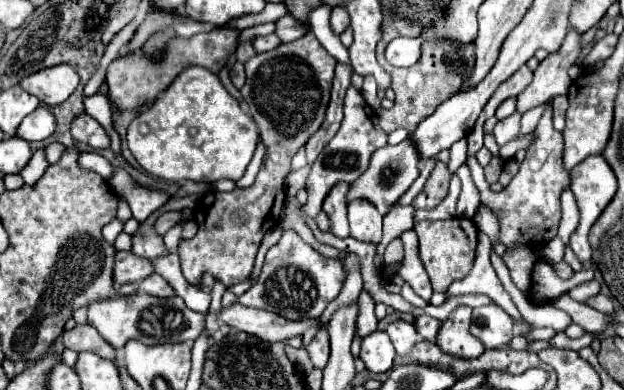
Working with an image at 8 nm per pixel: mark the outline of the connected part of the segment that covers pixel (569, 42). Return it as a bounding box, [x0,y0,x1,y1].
[517,29,581,113]

